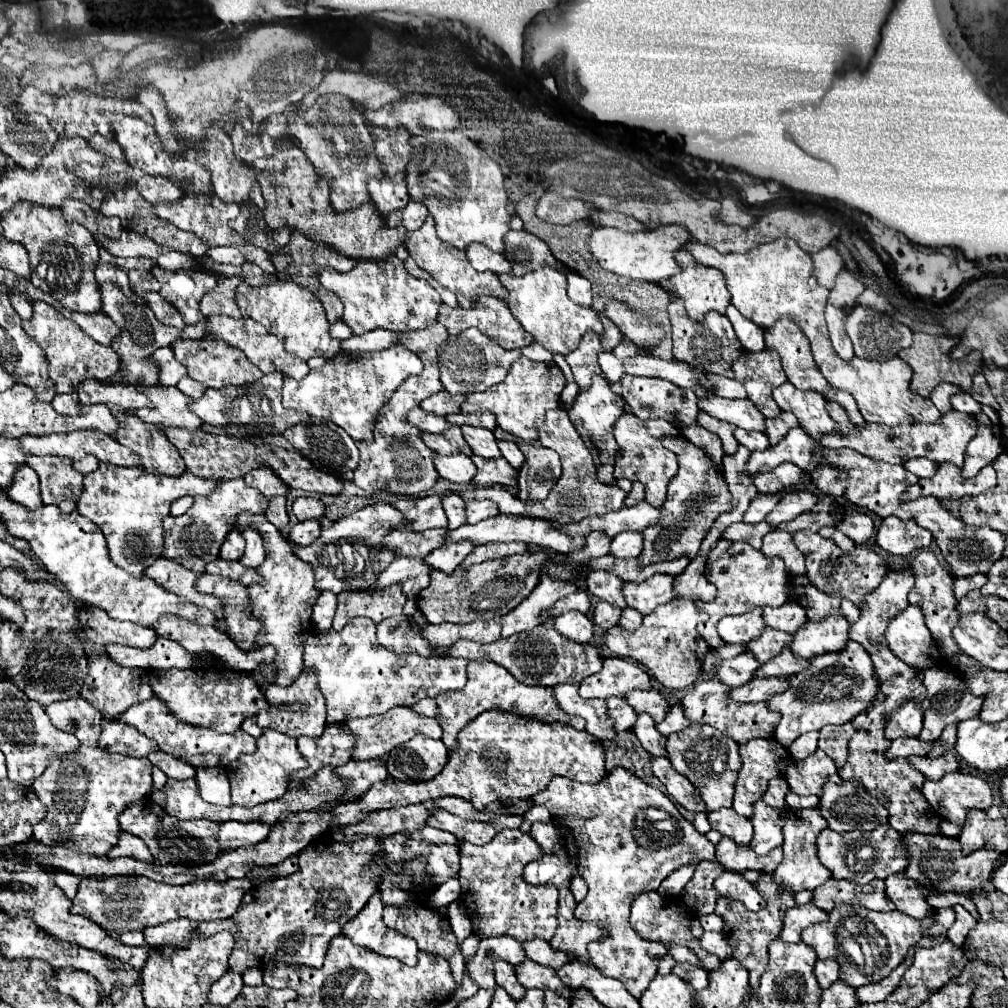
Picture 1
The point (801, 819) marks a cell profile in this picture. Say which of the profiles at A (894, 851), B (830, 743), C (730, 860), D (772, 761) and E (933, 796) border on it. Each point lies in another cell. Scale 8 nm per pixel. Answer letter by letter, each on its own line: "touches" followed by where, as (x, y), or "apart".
A: touches (819, 856)
B: apart
C: touches (780, 860)
D: apart
E: apart

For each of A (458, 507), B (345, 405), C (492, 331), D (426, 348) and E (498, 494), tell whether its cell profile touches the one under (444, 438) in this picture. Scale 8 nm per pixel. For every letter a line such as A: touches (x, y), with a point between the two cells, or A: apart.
A: apart
B: apart
C: apart
D: touches (428, 445)
E: apart

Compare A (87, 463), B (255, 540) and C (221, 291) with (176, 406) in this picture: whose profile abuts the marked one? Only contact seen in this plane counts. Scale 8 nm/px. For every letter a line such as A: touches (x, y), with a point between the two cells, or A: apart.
A: apart
B: apart
C: apart

